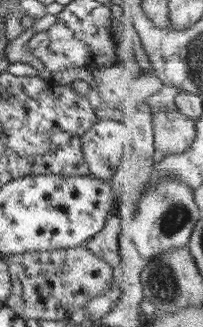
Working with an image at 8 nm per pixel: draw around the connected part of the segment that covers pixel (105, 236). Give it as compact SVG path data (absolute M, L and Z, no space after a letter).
M116 211L108 213L101 231L85 242L87 250L91 251L97 258L107 262L112 268L117 268L119 260L117 256L117 232L119 232L120 218L121 215Z

